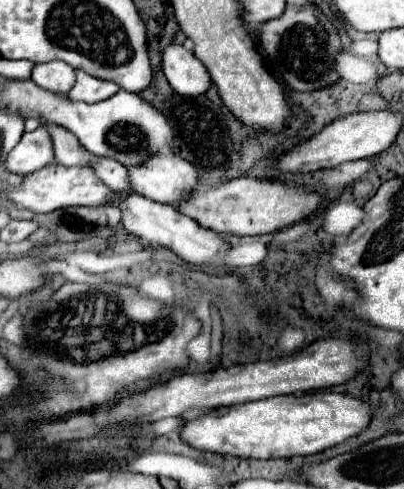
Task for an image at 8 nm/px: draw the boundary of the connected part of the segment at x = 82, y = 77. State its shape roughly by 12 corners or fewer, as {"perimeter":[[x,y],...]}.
{"perimeter":[[77,71],[69,91],[75,101],[97,103],[119,91],[119,85]]}

